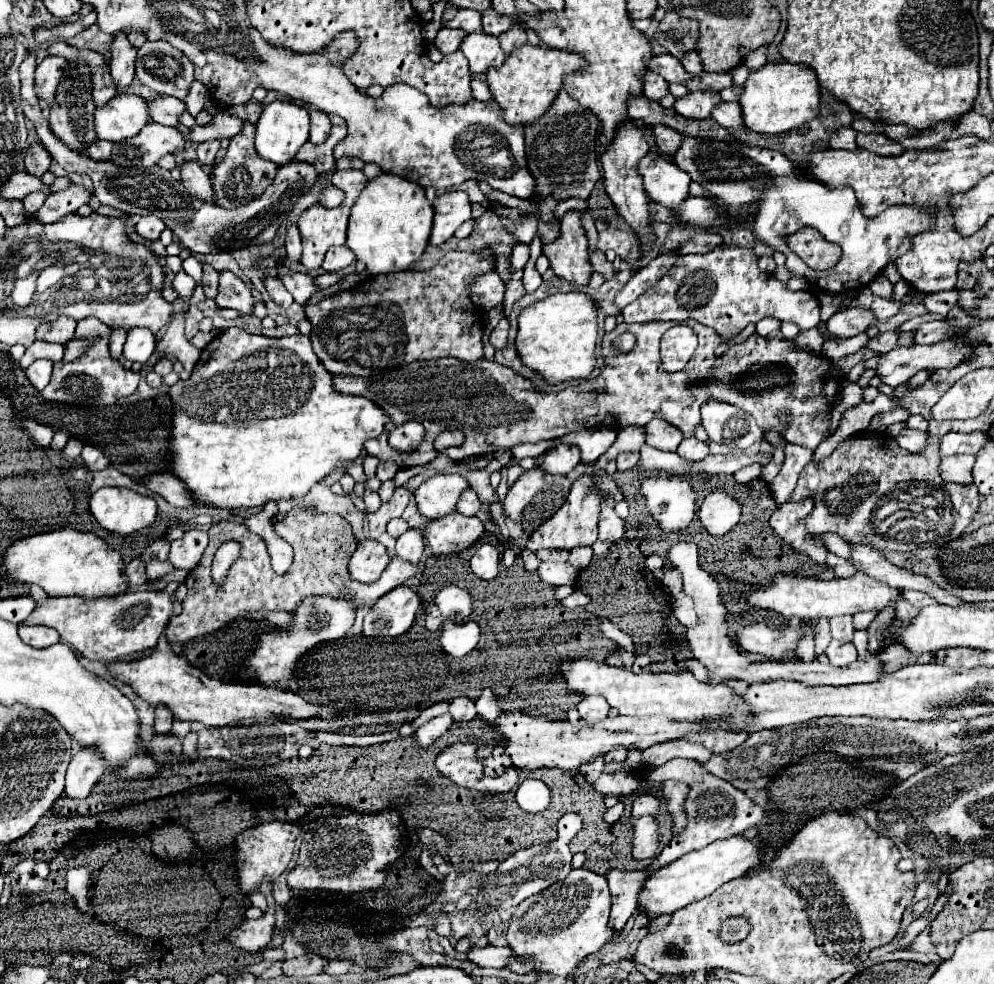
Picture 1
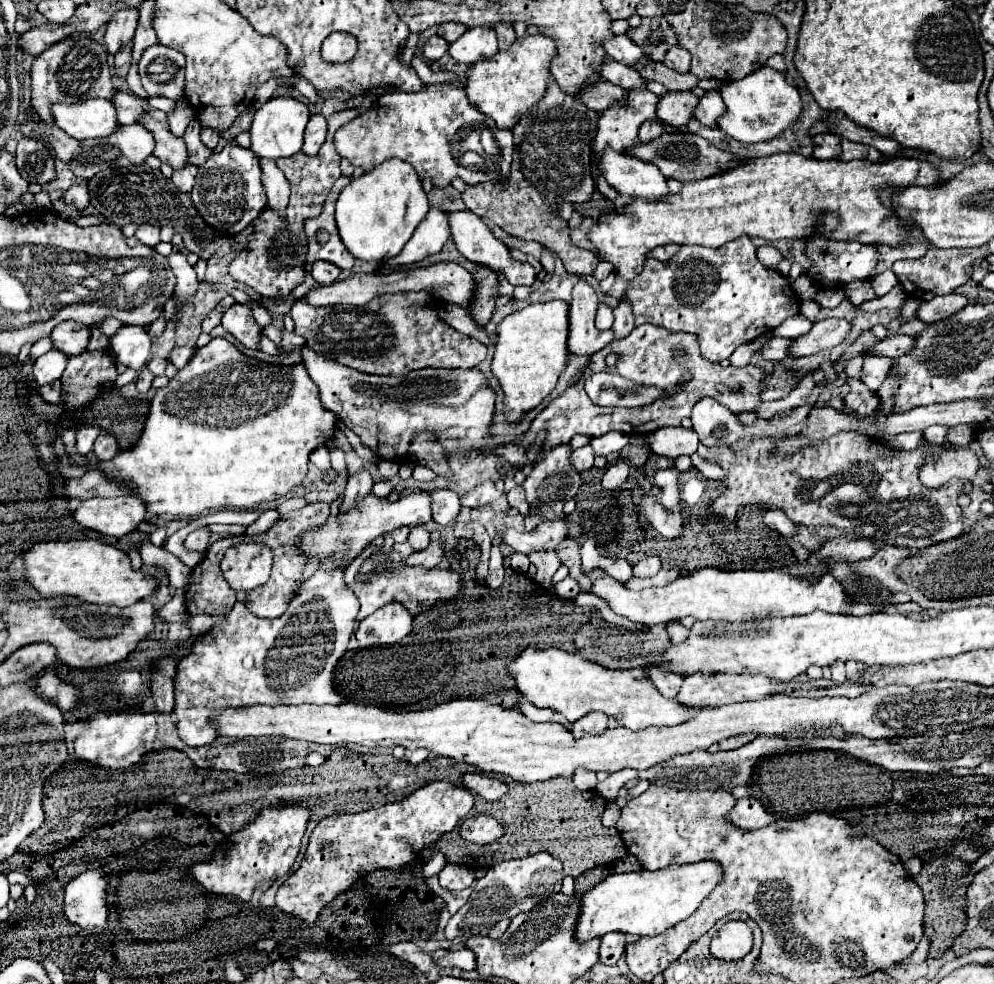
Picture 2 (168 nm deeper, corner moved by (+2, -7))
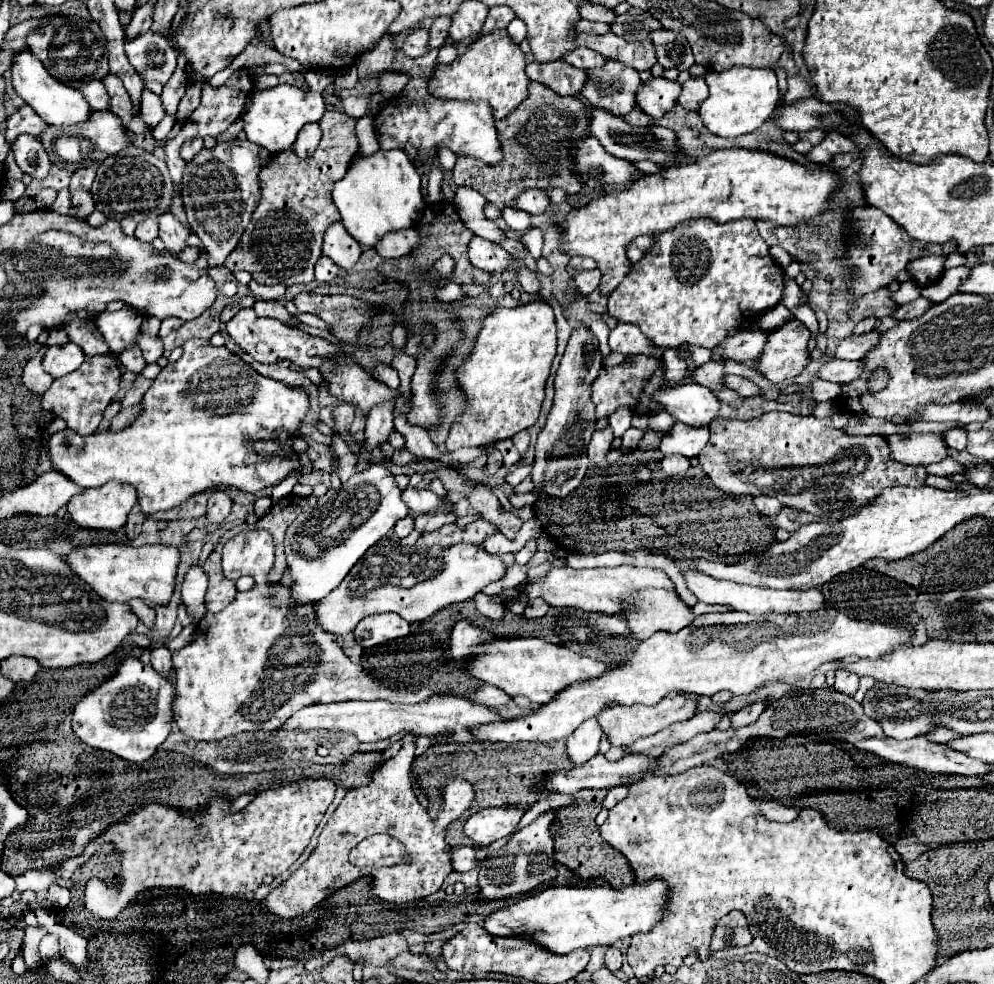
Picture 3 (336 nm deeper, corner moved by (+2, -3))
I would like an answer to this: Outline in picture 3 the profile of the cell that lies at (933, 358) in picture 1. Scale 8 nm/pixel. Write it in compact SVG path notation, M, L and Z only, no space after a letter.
M830 358L826 360L820 370L816 372L816 376L820 380L828 380L828 382L840 382L840 384L848 384L854 378L858 378L862 370L860 362L850 362L850 360L838 360L838 358Z

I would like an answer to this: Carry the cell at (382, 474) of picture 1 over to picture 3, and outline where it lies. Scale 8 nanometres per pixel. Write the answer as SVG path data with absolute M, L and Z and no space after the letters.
M406 448L394 450L394 454L392 454L392 462L394 462L394 464L398 464L398 466L406 466L406 464L416 462L416 460L418 460L418 458L416 458L414 454L410 454Z

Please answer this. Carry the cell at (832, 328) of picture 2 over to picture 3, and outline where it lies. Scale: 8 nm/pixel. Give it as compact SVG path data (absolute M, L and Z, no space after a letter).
M796 318L788 320L774 332L768 332L766 346L756 358L756 370L770 382L780 384L802 374L812 360L808 354L810 330Z

